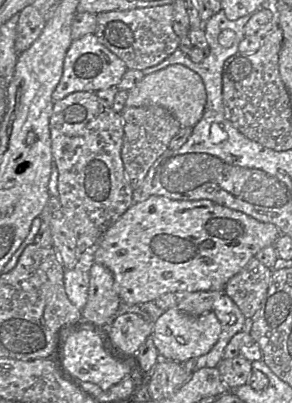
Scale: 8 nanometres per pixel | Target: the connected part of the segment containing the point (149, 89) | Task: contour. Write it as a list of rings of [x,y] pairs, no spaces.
[[[176,64],[145,75],[133,89],[128,91],[125,107],[161,106],[173,114],[182,128],[192,128],[203,116],[206,99],[202,78],[188,67]]]

